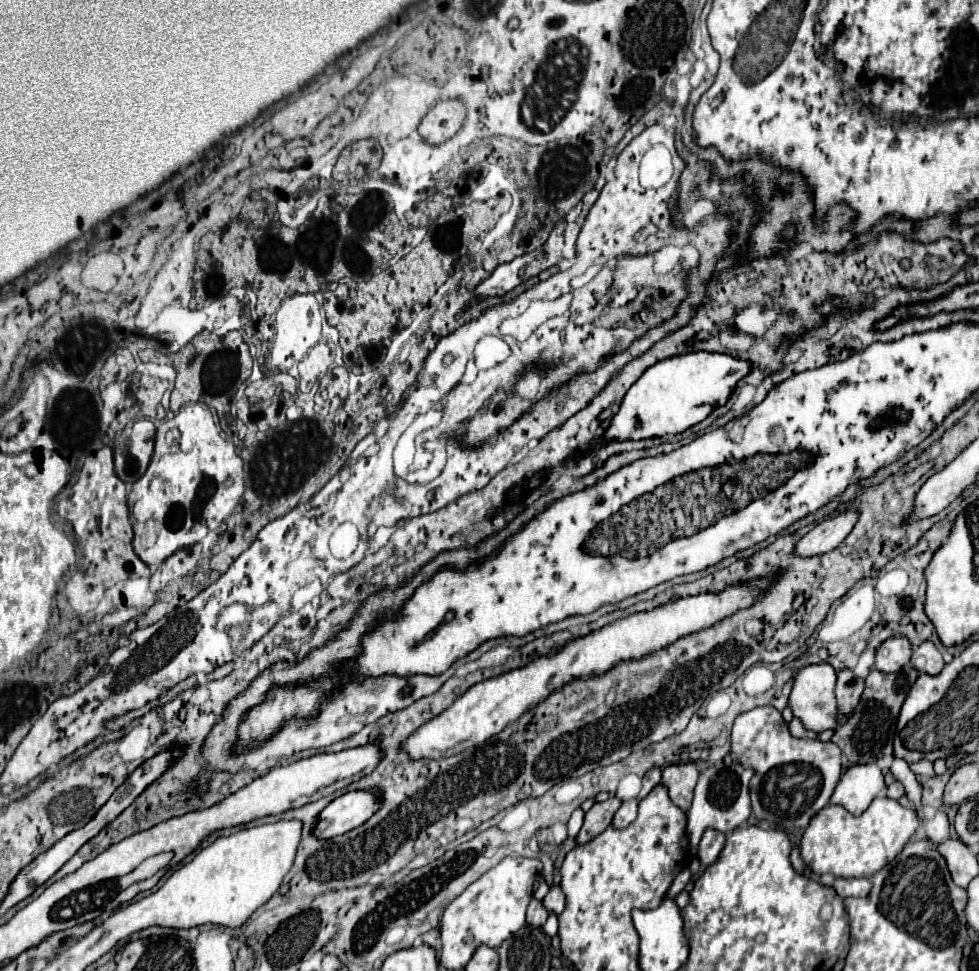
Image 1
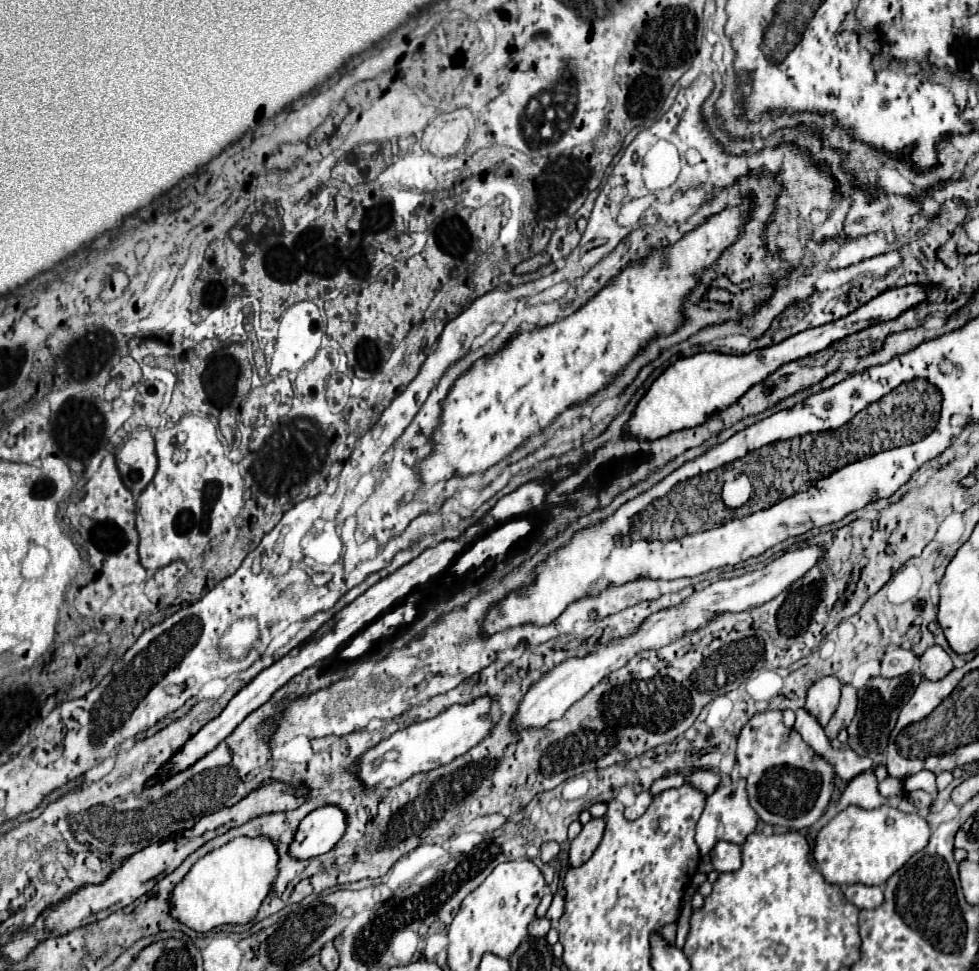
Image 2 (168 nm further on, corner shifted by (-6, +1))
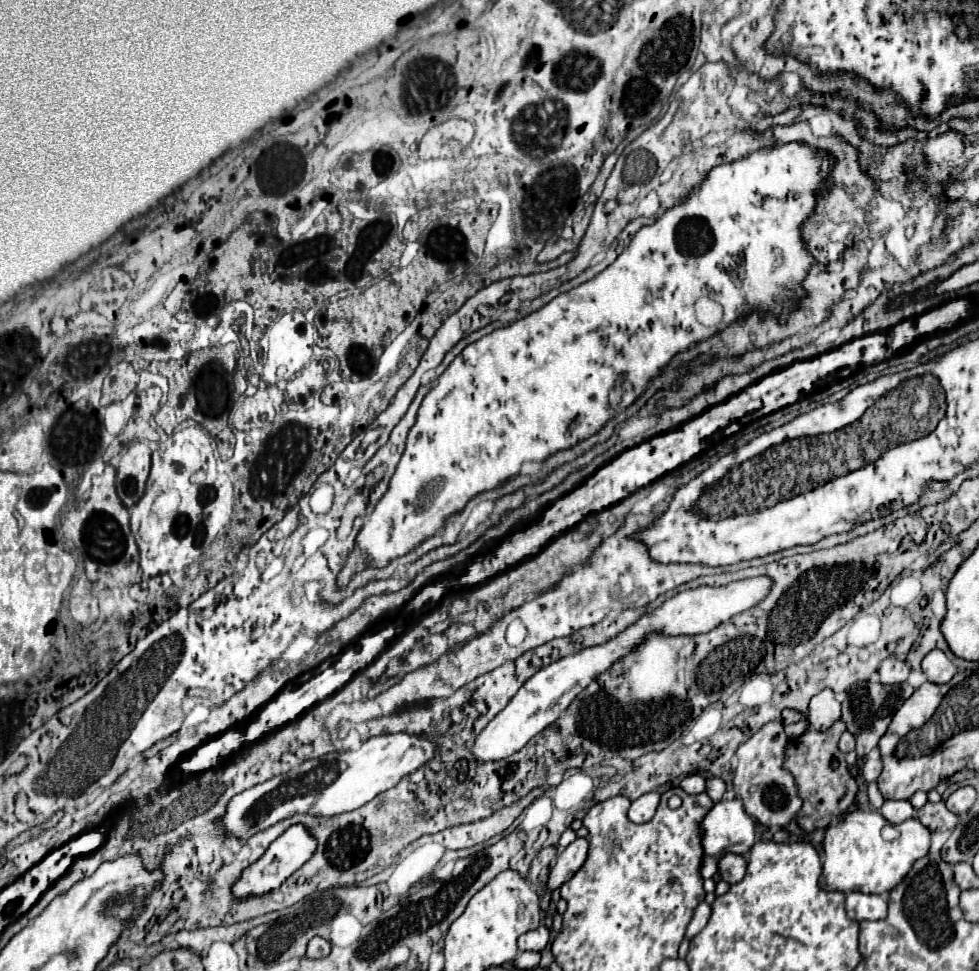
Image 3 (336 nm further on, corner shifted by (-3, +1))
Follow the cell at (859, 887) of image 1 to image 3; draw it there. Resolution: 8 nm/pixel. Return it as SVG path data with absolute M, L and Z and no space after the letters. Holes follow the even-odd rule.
M860 891L846 895L846 915L854 921L884 919L888 913L886 909L888 909L886 897L882 899L880 895L866 895Z

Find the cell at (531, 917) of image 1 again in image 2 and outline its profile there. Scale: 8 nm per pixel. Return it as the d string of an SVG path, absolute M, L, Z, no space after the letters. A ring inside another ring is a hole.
M535 917L529 925L529 935L531 937L545 937L551 927L551 921L547 917Z

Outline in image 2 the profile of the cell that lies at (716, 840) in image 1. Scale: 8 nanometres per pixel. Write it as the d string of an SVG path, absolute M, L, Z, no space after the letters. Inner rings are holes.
M719 841L711 849L711 863L717 873L737 871L741 867L741 847L731 841Z

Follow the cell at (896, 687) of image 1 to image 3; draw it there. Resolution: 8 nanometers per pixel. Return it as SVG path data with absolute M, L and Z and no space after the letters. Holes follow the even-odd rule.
M866 683L864 687L854 687L848 691L846 701L842 703L842 721L846 723L846 729L856 737L856 753L858 761L870 753L880 741L880 737L886 733L886 727L890 725L894 713L900 709L904 697L900 685L882 685L882 683Z

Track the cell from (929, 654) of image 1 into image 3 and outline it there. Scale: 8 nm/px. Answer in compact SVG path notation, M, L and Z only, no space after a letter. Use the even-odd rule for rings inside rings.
M934 649L930 651L924 661L922 661L922 671L926 673L928 681L932 683L948 683L954 675L956 675L956 667L954 663L940 651L940 649Z

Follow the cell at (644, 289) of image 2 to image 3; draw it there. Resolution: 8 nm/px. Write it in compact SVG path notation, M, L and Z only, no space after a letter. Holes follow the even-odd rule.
M792 141L792 143L780 143L776 147L764 147L764 149L758 149L758 151L750 153L750 155L742 157L740 161L732 161L732 163L724 163L724 165L712 167L708 171L708 175L702 179L702 183L696 189L692 189L692 193L686 199L682 199L678 205L670 207L666 213L662 213L652 225L644 225L632 237L630 245L618 255L618 259L612 265L608 265L602 273L598 273L594 279L582 283L580 287L572 289L570 293L560 293L556 299L552 299L550 303L546 303L542 309L530 313L528 317L522 317L522 319L518 319L518 321L514 321L514 323L510 323L506 327L494 329L490 335L484 335L476 343L468 345L450 363L450 367L436 379L436 385L424 397L424 401L422 401L422 405L418 409L416 423L412 425L412 429L408 433L404 455L402 455L396 471L394 471L394 475L390 479L388 491L382 495L382 499L376 503L374 511L368 515L366 523L358 531L356 545L350 551L348 559L342 565L342 571L336 577L336 587L344 589L350 583L350 579L356 573L364 571L366 567L378 567L378 569L382 569L390 561L394 561L394 559L398 559L402 555L408 555L420 543L424 543L426 539L430 539L432 535L436 535L436 531L444 527L444 521L448 517L460 513L472 497L476 497L476 495L480 495L484 491L492 491L492 489L504 485L510 477L520 475L520 469L522 469L522 465L526 461L544 463L548 457L552 457L552 455L556 455L556 453L560 453L564 449L572 449L576 443L580 443L580 441L588 439L590 435L598 433L614 417L614 411L606 407L606 403L608 403L608 391L614 385L622 387L624 399L620 403L620 409L626 409L636 399L642 397L642 393L652 383L652 379L662 373L662 369L672 361L674 355L678 355L682 351L688 351L696 343L714 337L716 333L720 333L722 329L726 329L730 323L734 323L736 319L740 319L740 315L750 313L750 309L758 307L758 309L768 311L768 313L778 313L778 323L784 325L788 321L788 315L794 311L794 303L788 299L788 293L794 293L796 301L800 301L800 299L806 297L806 291L804 291L802 283L804 283L810 267L814 265L814 257L810 255L810 251L806 249L806 241L802 239L802 223L808 217L812 217L812 213L814 213L814 209L818 205L818 199L820 199L820 191L828 191L832 187L832 181L830 181L832 165L834 165L834 155L830 155L826 151L818 151L818 149L810 147L808 143ZM774 247L780 247L782 249L782 257L784 257L784 265L778 267L776 271L772 269ZM700 297L708 297L708 299L712 299L712 301L716 301L716 303L722 305L724 317L722 317L722 323L718 325L718 329L708 329L708 327L704 327L696 319L694 303Z

